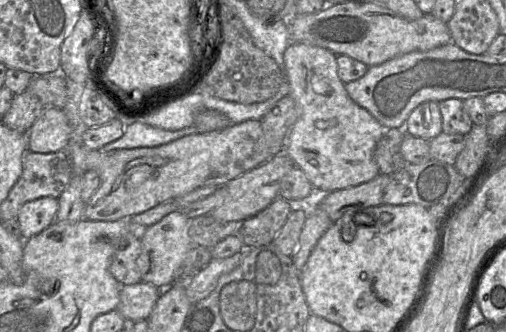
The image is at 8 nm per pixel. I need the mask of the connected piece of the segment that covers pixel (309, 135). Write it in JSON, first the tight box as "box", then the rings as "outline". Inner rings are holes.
{"box":[284,42,386,192],"outline":[[[291,42],[284,52],[289,95],[297,105],[297,120],[284,152],[303,170],[312,186],[328,192],[357,186],[380,174],[373,154],[386,128],[349,96],[338,76],[337,55],[326,48]]]}

